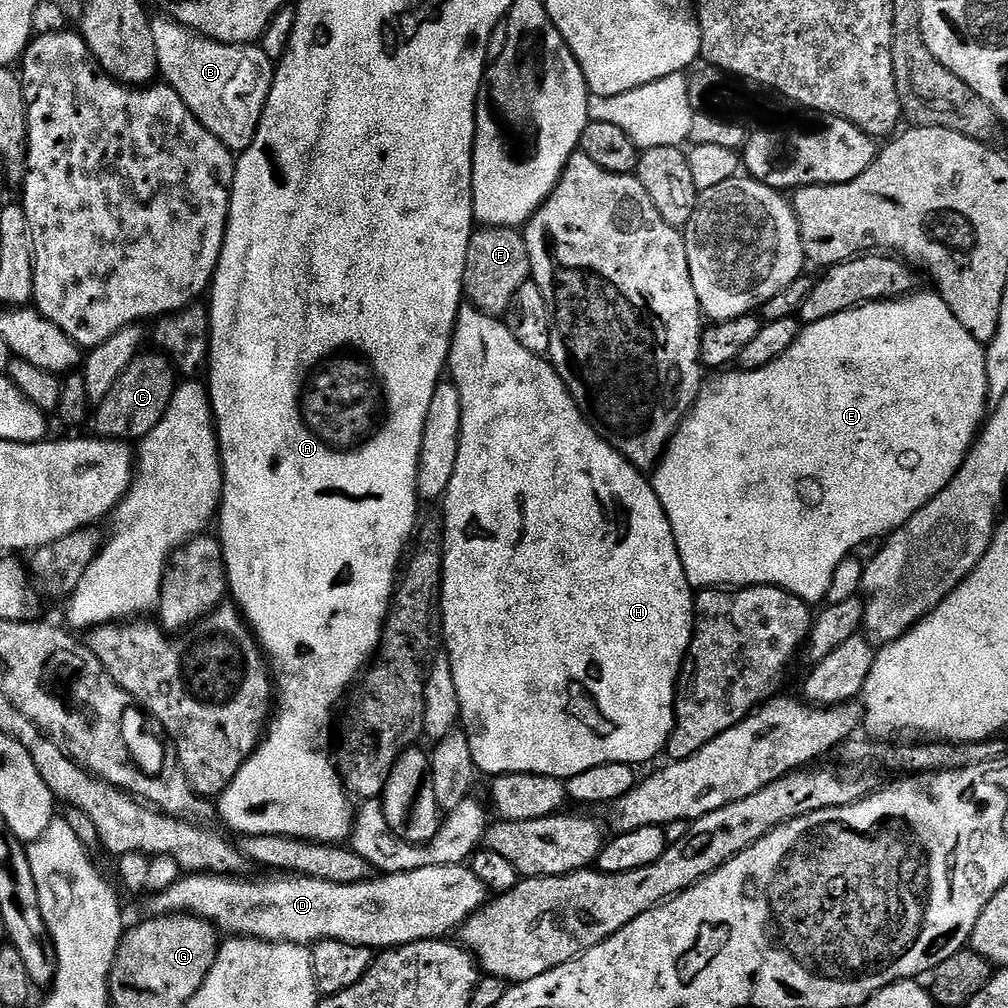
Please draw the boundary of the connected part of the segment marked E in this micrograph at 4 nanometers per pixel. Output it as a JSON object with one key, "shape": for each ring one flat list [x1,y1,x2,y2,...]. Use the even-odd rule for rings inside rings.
{"shape":[[909,294,894,300,878,300,875,304,862,304,858,308,851,308,842,314,834,314,834,318,822,318,822,322,814,322,801,327,800,336,790,346,790,350,786,350,786,354,774,358,774,362,749,372,741,372,739,370,721,371,717,375,720,376,717,380,709,379,701,387,698,398,692,404,692,409,684,417,684,421,680,424,678,431,672,435,672,441,668,443,668,447,664,450,664,457,660,459,660,463,656,465,650,476,654,494,658,494,658,502,662,502,662,510,666,510,666,518,670,522,670,530,674,534,674,542,678,546,678,558,682,558,682,566,686,570,686,578,691,582,693,589,725,588,735,590,761,586,781,588,798,598,802,598,809,606,816,606,819,600,821,602,825,599,827,592,830,590,831,579,838,568,838,564,843,559,853,555,857,551,855,548,859,544,864,544,867,540,877,539,876,541,879,541,881,538,887,538,892,533,897,532,911,516,918,514,918,510,922,510,922,506,929,504,952,481,954,474,964,464,965,456,968,455,972,445,975,444,978,433,985,423,986,413,990,408,988,383,986,382,986,358,984,357,986,348,985,345,979,344,974,339,970,334,970,330,966,330,966,326,962,326,962,322,958,322,958,318,954,318,950,306,946,306,946,302,942,297,938,294,931,294,932,296,916,295]]}

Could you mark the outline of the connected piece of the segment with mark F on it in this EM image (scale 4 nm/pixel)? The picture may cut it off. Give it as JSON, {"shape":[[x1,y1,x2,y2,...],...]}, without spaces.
{"shape":[[480,226,473,231,464,271,464,296,471,307,487,316,503,317,518,286,529,283,531,274,530,254,526,254,526,242,517,229]]}

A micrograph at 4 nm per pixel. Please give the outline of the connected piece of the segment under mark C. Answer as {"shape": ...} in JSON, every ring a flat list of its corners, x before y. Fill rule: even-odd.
{"shape":[[156,354,157,356,144,355,137,355,136,359,130,362,130,366,126,366,126,370,120,375,118,382,114,382,110,394,106,394,104,401,95,409,95,435,99,439,139,442,144,439,146,434,150,434,150,430,154,430,154,426,158,426,158,422,162,422,162,414,166,414,166,406,170,406,170,398,178,383,178,373,172,367,172,362,167,356,163,354]]}

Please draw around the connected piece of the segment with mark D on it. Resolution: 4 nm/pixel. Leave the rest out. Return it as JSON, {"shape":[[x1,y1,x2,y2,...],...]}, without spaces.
{"shape":[[464,864,454,866,426,866,425,868,415,868,409,872,393,872,385,875,384,880,373,878,363,880,357,884,335,884,334,882,322,882,321,880,311,880,305,876,294,876,291,874,276,874,271,877,273,880,244,880,245,878,233,878,230,876,210,876,207,874,184,874,180,881,174,886,170,886,164,892,157,892,149,895,149,913,156,916,166,916,169,914,191,914,207,920,209,924,215,924,221,933,232,936,247,936,253,940,273,940,276,944,303,944,311,946,317,944,319,940,337,940,346,942,354,946,371,948,373,950,387,950,389,948,401,948,404,944,413,944,419,940,438,940,447,937,447,932,455,933,460,925,465,924,479,908,483,908,486,903,486,889,481,880,474,878,471,867]]}

